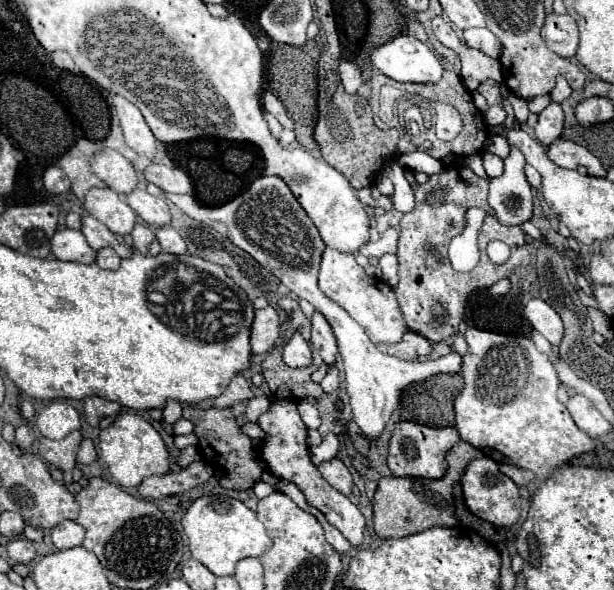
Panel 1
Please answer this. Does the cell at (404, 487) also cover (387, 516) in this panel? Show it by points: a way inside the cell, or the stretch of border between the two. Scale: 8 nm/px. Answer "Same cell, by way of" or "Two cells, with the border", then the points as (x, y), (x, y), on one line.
Same cell, by way of (394, 502)

